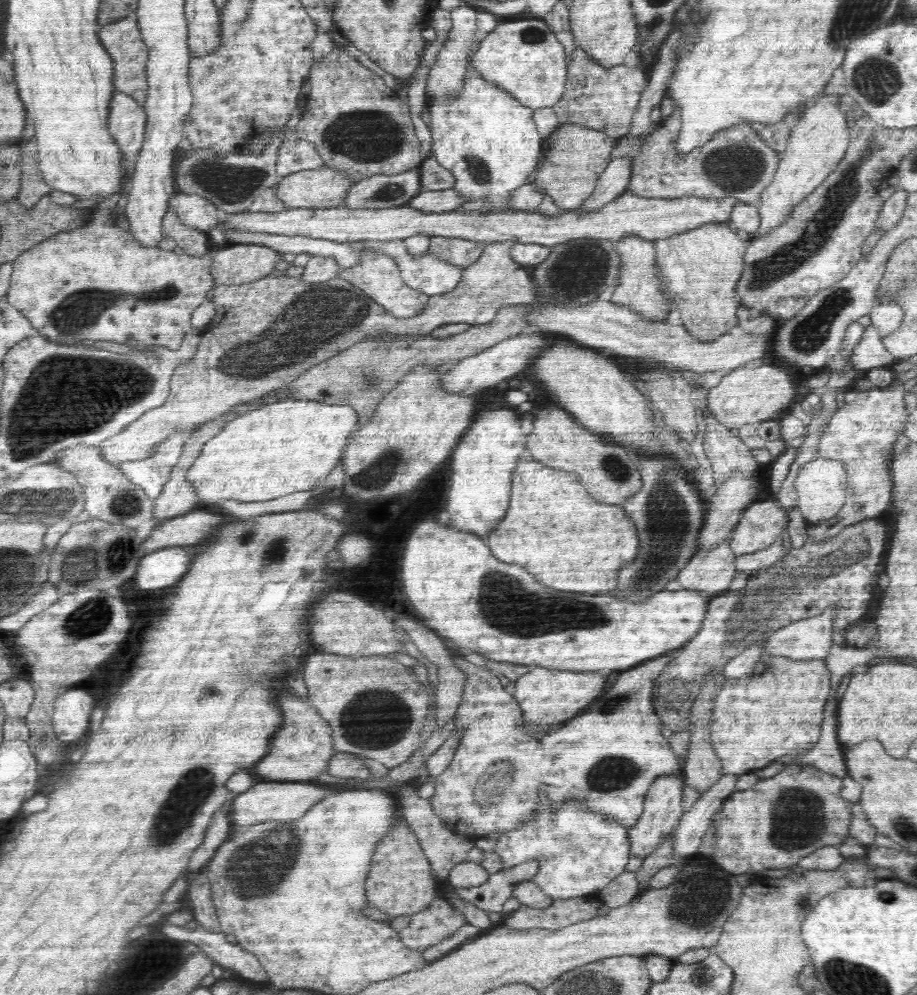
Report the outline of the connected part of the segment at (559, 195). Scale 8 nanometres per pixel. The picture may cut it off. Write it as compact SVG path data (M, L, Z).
M562 123L546 137L546 146L542 150L544 161L542 166L539 166L533 183L542 188L561 209L577 209L594 192L600 175L611 165L614 159L610 154L618 143L619 141L604 131Z

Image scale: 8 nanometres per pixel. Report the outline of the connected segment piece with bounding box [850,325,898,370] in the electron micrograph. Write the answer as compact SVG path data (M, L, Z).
M870 325L863 332L864 336L854 346L851 354L851 363L858 370L870 370L874 367L891 366L898 362L893 354L883 346L883 339L879 332Z

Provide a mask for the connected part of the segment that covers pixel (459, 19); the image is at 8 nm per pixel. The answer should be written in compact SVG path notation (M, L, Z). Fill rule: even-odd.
M466 5L457 6L451 10L452 28L449 30L445 43L437 52L435 61L427 74L425 84L427 104L429 104L429 100L444 100L444 98L450 98L450 96L458 96L462 92L466 68L469 64L468 52L470 52L474 40L479 36L476 24L477 11L476 8L470 8Z

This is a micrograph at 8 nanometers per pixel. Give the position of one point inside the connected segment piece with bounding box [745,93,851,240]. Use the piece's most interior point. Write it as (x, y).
(816, 145)

